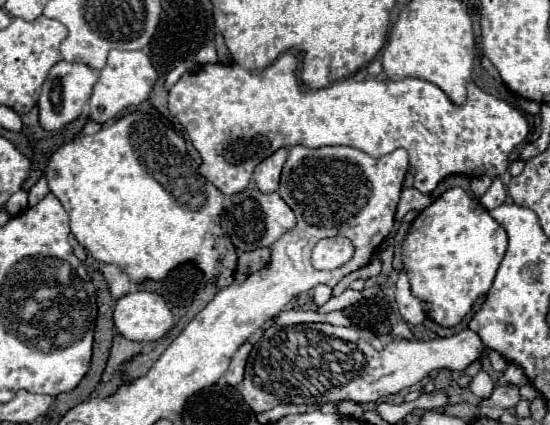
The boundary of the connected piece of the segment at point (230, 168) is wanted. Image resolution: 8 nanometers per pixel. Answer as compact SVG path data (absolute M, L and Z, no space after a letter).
M293 52L281 54L279 60L257 72L245 70L239 64L203 64L197 72L183 74L169 90L169 112L183 124L195 150L201 154L201 174L227 196L245 190L253 168L269 154L283 146L291 148L297 144L307 148L341 144L359 148L373 158L405 148L415 168L415 188L423 194L431 194L437 184L451 174L469 178L483 174L491 178L501 176L509 168L511 150L529 134L529 124L517 108L481 90L475 82L469 82L467 100L461 106L453 104L439 86L427 80L405 78L395 82L389 78L372 78L366 69L345 80L337 80L327 88L309 90L301 88L297 80L297 56Z

